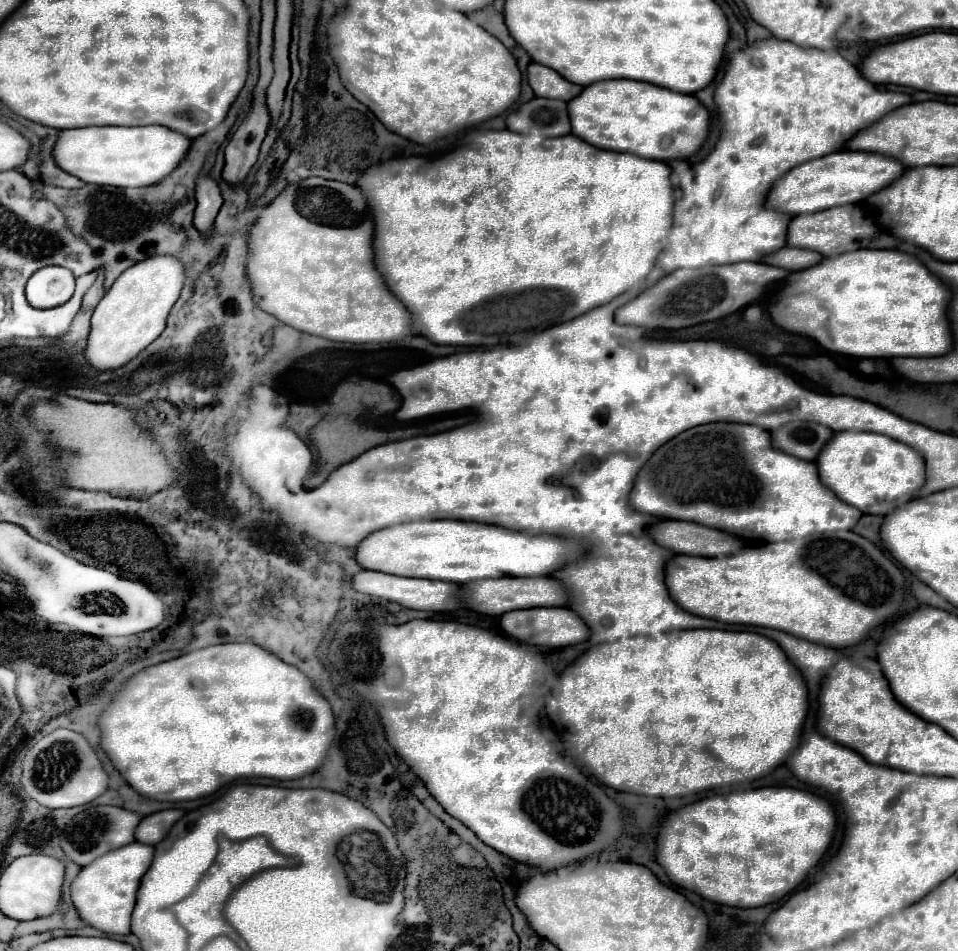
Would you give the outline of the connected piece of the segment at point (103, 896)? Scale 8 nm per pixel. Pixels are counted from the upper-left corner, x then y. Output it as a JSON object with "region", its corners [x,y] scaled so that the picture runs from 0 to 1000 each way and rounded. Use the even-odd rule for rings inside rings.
{"region":[[[135,886],[130,891],[118,893],[91,912],[82,916],[82,920],[74,928],[74,945],[76,952],[82,960],[82,964],[108,979],[108,981],[118,981],[118,983],[133,983],[137,981],[137,960],[141,954],[141,941],[143,933],[147,928],[147,922],[156,914],[156,907],[160,905],[160,891],[151,891],[149,886]]]}

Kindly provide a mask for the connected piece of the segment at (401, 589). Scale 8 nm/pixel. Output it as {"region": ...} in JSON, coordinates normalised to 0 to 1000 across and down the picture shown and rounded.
{"region":[[[375,600],[368,605],[368,619],[387,628],[398,628],[410,634],[416,634],[425,640],[442,640],[442,642],[473,642],[479,638],[485,638],[481,632],[477,632],[477,615],[475,613],[460,613],[460,611],[448,611],[448,609],[427,609],[427,607],[412,607],[404,603],[394,600]]]}

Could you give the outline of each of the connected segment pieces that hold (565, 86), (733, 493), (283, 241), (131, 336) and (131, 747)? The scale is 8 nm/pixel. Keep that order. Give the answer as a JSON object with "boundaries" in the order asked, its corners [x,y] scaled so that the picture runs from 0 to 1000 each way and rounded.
{"boundaries":[[[[554,66],[550,70],[550,85],[561,102],[594,106],[602,98],[606,98],[606,91],[594,87],[592,83],[581,79],[581,75],[577,75],[569,68],[563,68],[563,66]]],[[[771,445],[730,447],[690,468],[665,497],[657,531],[665,539],[748,554],[786,571],[886,558],[899,544],[853,504],[851,487],[807,472],[803,453]]],[[[323,186],[316,188],[312,192],[304,192],[300,195],[268,228],[268,232],[264,234],[264,241],[260,245],[260,264],[258,264],[258,295],[262,302],[262,310],[264,310],[264,319],[270,321],[275,327],[279,327],[281,331],[289,333],[293,340],[308,344],[310,348],[323,350],[323,352],[331,352],[331,354],[339,354],[346,359],[362,359],[362,361],[398,361],[398,359],[414,359],[421,356],[425,352],[431,352],[431,346],[427,346],[429,340],[429,331],[423,329],[423,323],[419,319],[414,319],[414,314],[410,314],[410,310],[406,310],[406,306],[402,306],[402,298],[398,298],[398,289],[394,287],[391,279],[389,279],[389,260],[385,260],[385,251],[389,251],[389,228],[387,222],[381,213],[381,207],[375,205],[375,201],[371,199],[371,195],[362,195],[356,190],[341,190],[335,186]]],[[[162,268],[128,285],[97,327],[95,348],[87,369],[93,386],[99,390],[120,390],[158,363],[170,350],[174,331],[191,304],[191,295],[191,279],[178,268]]],[[[237,676],[237,678],[222,678],[214,682],[206,682],[199,687],[193,687],[185,693],[170,695],[166,699],[158,699],[141,710],[137,710],[133,716],[126,718],[124,727],[120,729],[118,737],[108,746],[103,752],[103,769],[105,769],[105,788],[118,802],[118,807],[126,813],[126,817],[149,838],[162,840],[162,842],[199,842],[208,840],[212,836],[224,834],[229,828],[235,828],[239,821],[245,821],[249,817],[285,817],[285,819],[310,819],[325,811],[329,811],[348,779],[350,773],[350,756],[346,750],[346,741],[329,727],[327,718],[306,699],[300,699],[285,687],[277,685],[270,678],[264,676]]]]}

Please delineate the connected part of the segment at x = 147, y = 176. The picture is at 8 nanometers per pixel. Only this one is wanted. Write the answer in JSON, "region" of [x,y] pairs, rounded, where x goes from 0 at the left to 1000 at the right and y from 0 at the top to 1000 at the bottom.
{"region":[[[168,131],[156,134],[85,134],[62,138],[55,155],[57,171],[89,192],[118,197],[151,197],[168,190],[193,165],[197,146]]]}

